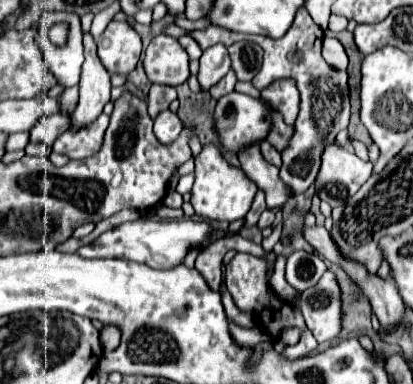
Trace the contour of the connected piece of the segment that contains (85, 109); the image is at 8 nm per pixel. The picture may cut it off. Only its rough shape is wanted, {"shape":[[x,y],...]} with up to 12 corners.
{"shape":[[83,35],[85,63],[79,79],[75,123],[97,119],[109,101],[109,73],[95,39]]}

